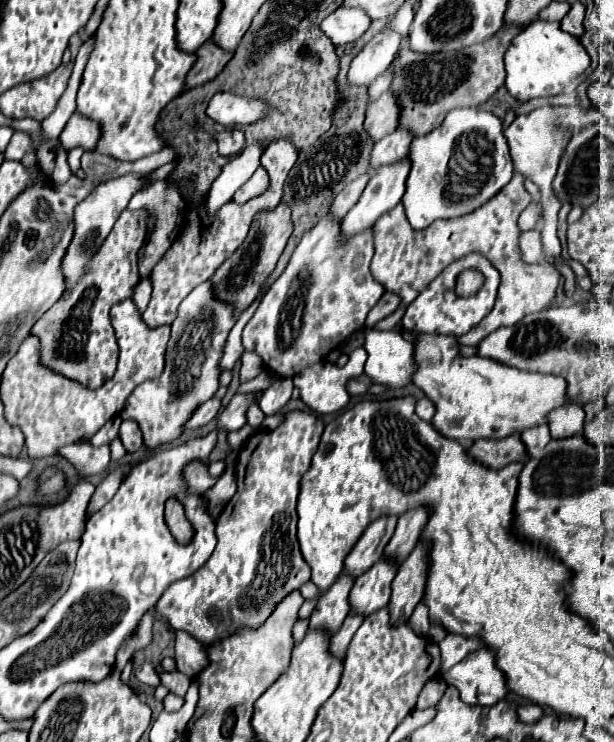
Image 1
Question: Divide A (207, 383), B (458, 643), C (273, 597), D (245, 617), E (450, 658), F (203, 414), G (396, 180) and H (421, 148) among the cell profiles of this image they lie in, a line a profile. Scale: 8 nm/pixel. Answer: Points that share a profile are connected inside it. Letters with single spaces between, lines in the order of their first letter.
A
B E
C D
F
G
H

